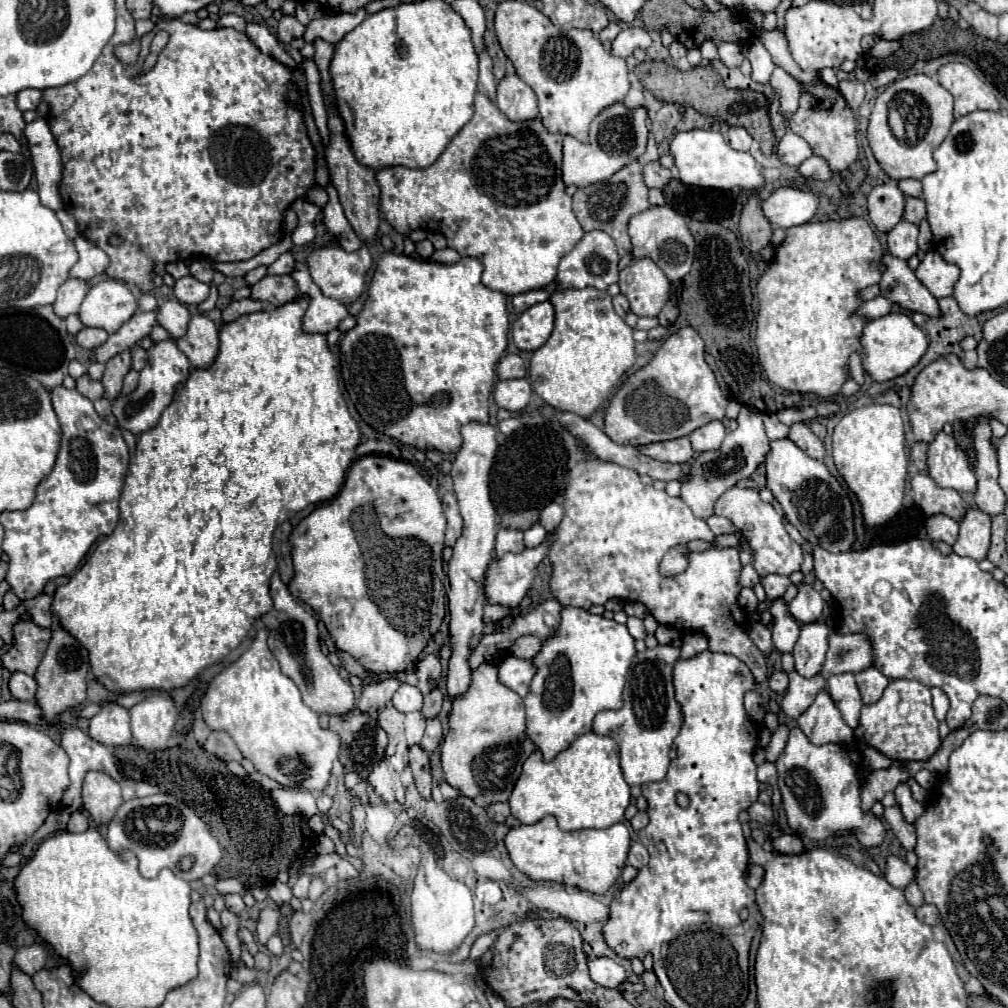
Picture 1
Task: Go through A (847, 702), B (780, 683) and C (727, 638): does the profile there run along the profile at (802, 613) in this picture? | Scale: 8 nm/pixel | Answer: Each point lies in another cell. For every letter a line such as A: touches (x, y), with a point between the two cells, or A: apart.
A: apart
B: apart
C: apart

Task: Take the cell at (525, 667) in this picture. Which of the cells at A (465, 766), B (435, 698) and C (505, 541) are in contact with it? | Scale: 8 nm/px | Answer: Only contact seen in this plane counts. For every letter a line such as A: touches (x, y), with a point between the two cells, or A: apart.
A: touches (504, 684)
B: apart
C: apart

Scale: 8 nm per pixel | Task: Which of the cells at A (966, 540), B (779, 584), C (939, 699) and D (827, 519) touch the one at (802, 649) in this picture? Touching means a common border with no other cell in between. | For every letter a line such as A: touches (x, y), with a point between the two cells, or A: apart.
A: apart
B: apart
C: apart
D: apart

